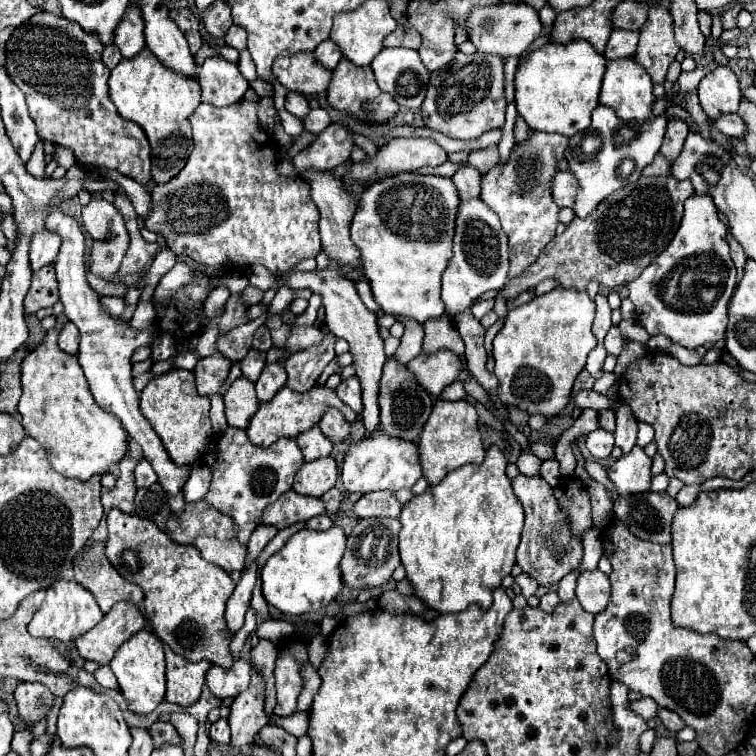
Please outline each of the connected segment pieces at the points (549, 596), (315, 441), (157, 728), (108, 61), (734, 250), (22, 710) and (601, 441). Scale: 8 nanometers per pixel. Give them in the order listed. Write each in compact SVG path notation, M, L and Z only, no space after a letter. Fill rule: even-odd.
M547 592L545 596L541 597L541 604L539 604L539 608L541 608L543 612L553 612L558 604L559 596L557 596L557 593Z
M319 426L303 432L297 436L297 444L303 452L303 458L305 462L311 462L311 460L317 460L317 458L323 458L323 456L329 456L333 444L331 440L321 432Z
M157 720L151 728L149 728L149 734L153 738L153 746L155 748L161 748L165 744L179 744L181 742L181 736L177 734L177 730L169 724L169 722L161 722Z
M111 44L111 46L105 46L105 50L103 50L103 64L107 66L107 68L115 68L119 62L121 62L121 52L119 52L119 48L115 46L115 44Z
M729 234L729 246L731 246L731 258L737 266L737 282L743 278L743 268L745 268L745 262L747 262L747 256L743 252L743 248L735 242L735 238Z
M19 682L15 688L15 700L19 708L19 718L33 726L39 718L47 718L47 712L53 704L53 694L43 686L35 682Z
M597 428L595 432L591 432L585 442L587 442L587 448L589 448L591 456L597 458L597 460L607 458L613 450L613 434L603 430L603 428Z

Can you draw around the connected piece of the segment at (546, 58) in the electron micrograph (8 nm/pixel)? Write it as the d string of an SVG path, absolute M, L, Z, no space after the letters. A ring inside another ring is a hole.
M573 40L569 44L545 44L543 48L529 54L529 58L519 64L515 74L515 104L519 114L525 118L531 130L557 132L563 136L575 136L591 124L591 112L599 106L601 80L605 74L607 58L597 54L585 40Z

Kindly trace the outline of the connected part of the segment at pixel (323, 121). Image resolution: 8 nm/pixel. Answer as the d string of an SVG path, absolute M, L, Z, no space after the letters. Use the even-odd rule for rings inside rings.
M323 108L311 110L309 114L311 114L311 116L303 122L303 126L305 126L309 132L323 132L323 130L331 124L331 118L329 118L327 110L323 110Z

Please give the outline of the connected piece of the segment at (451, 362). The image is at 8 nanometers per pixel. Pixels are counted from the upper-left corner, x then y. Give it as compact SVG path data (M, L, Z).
M439 350L435 354L421 352L407 364L407 370L415 376L415 380L433 396L439 396L447 384L455 382L461 368L461 358L449 350Z

